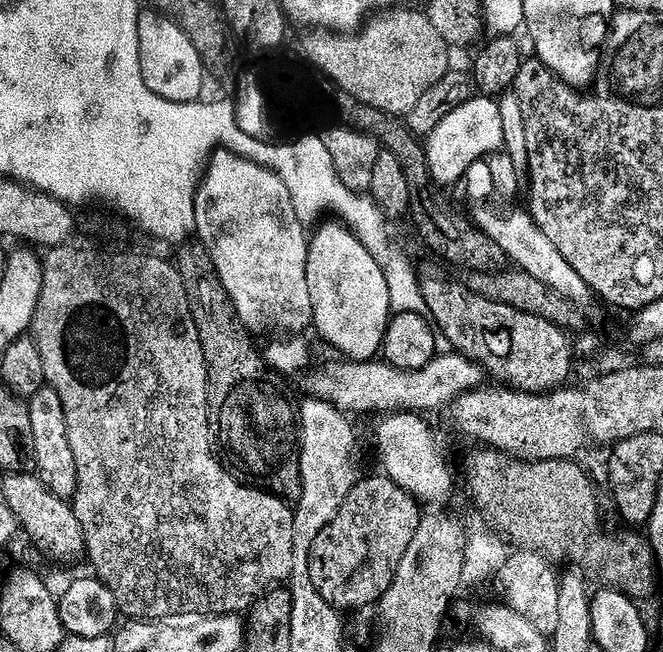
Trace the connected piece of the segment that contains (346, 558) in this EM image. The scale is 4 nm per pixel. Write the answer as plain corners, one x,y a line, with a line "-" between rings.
386,474
372,476
369,480
357,479
338,516
328,528
321,531
310,550
309,572
318,594
337,610
371,609
383,598
386,590
390,590
402,557
406,555
410,542
414,542
421,519
422,508
416,503
416,498
398,487

